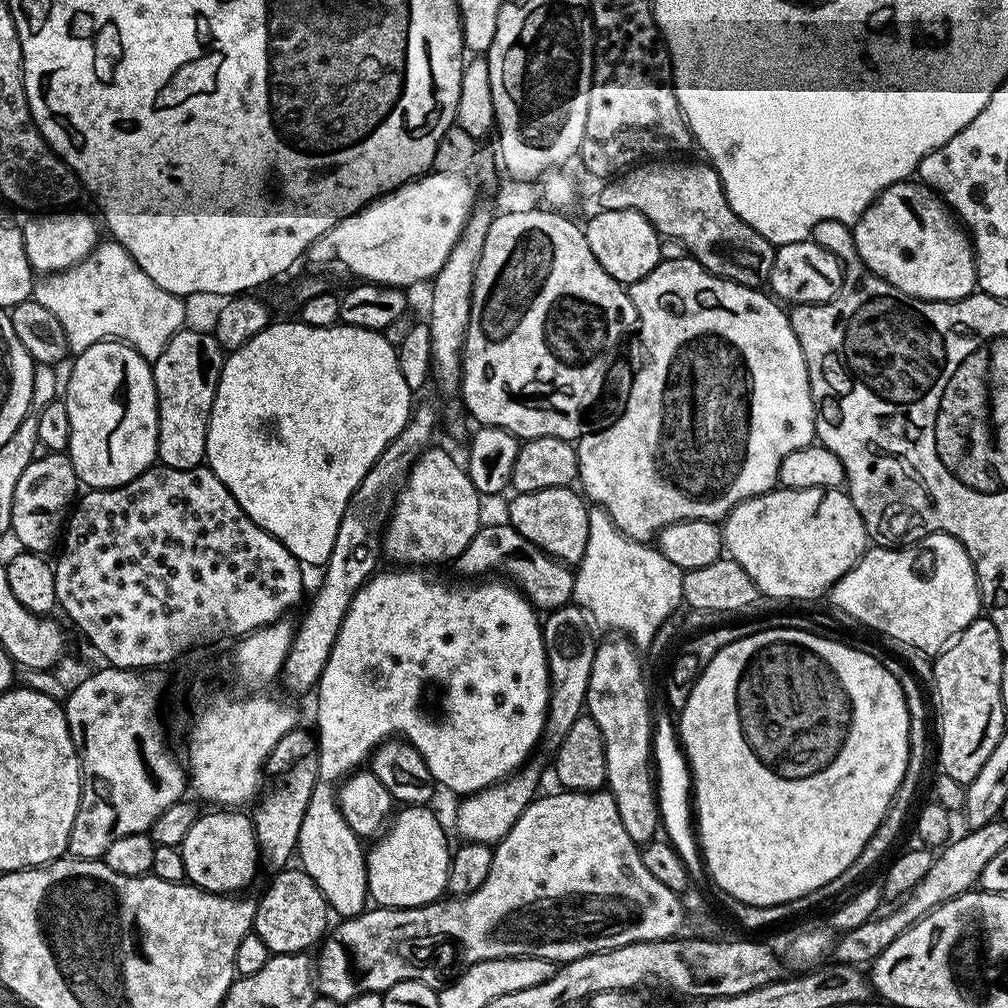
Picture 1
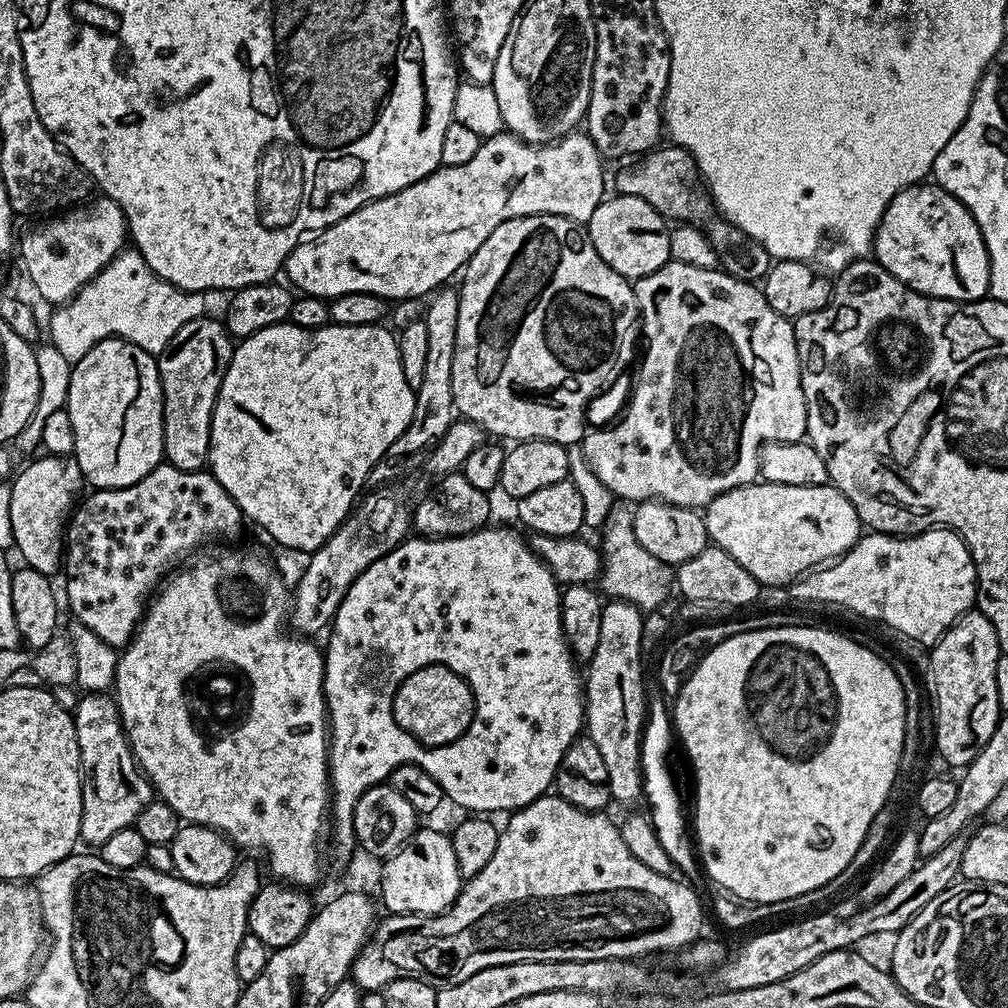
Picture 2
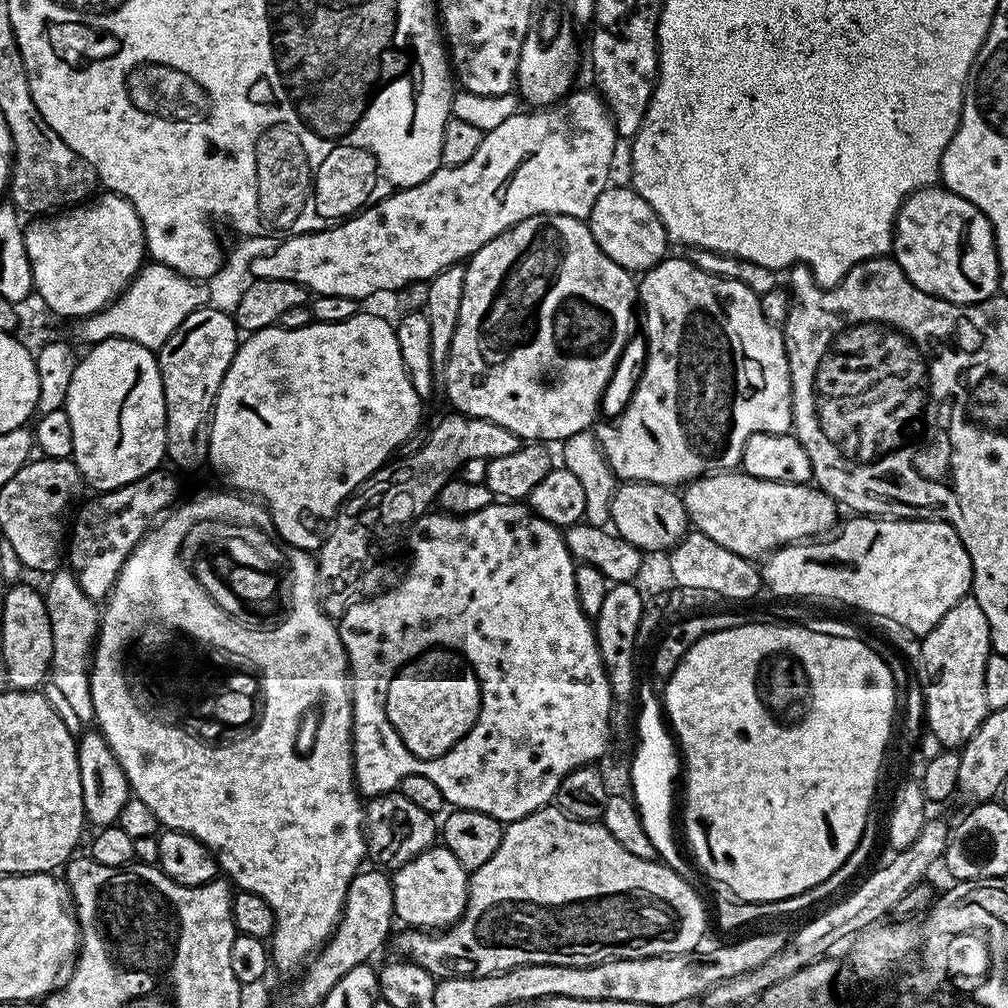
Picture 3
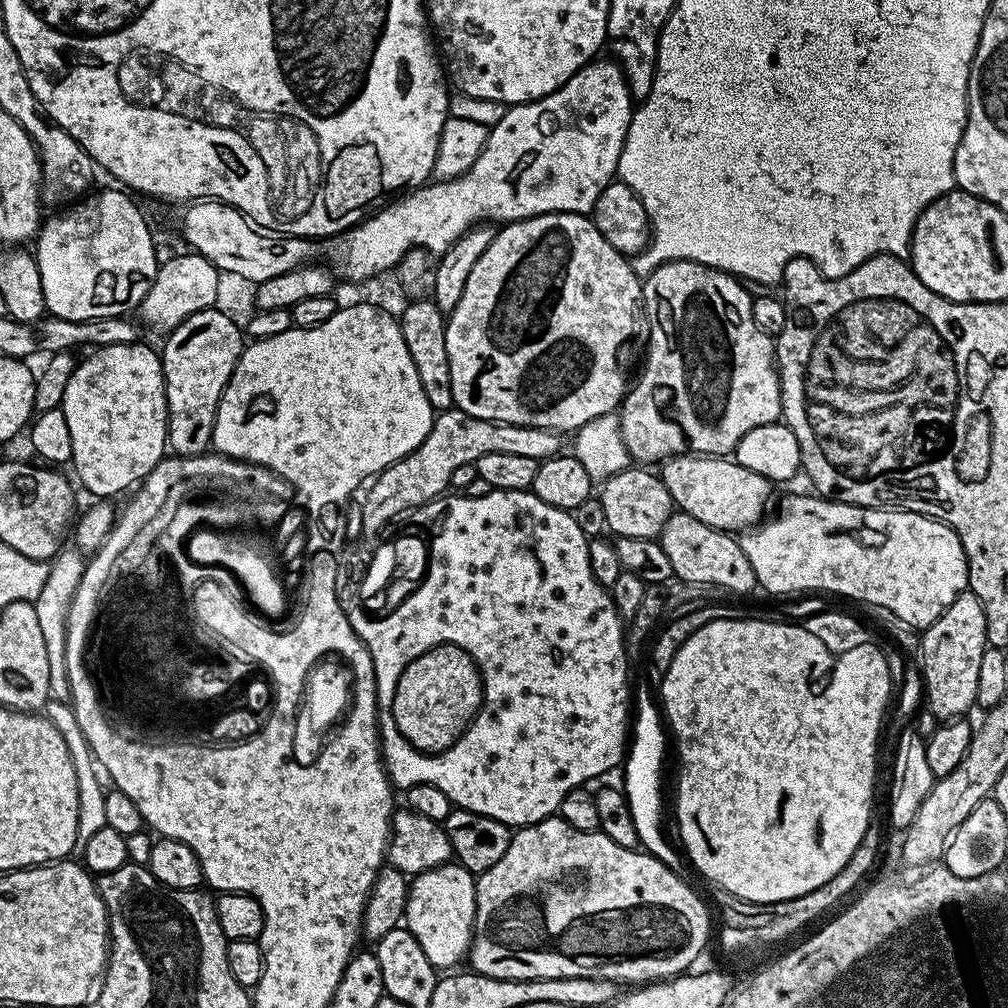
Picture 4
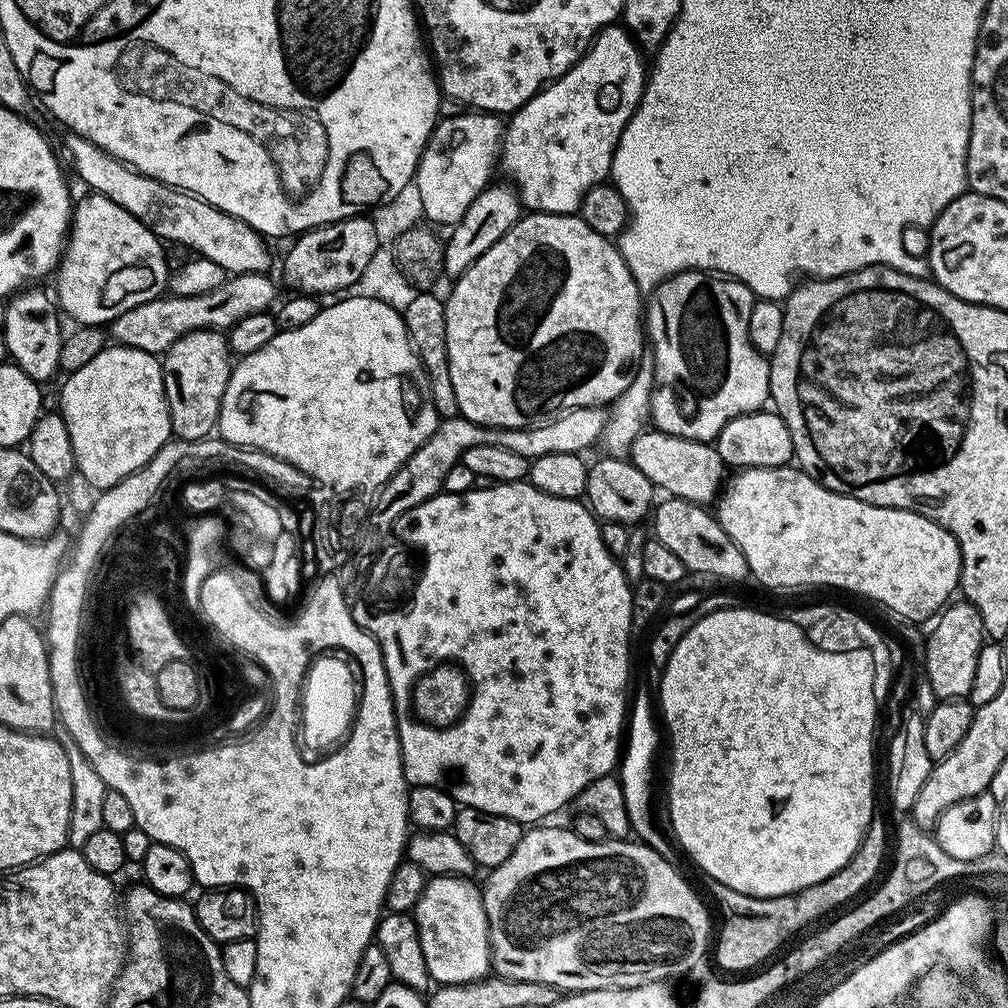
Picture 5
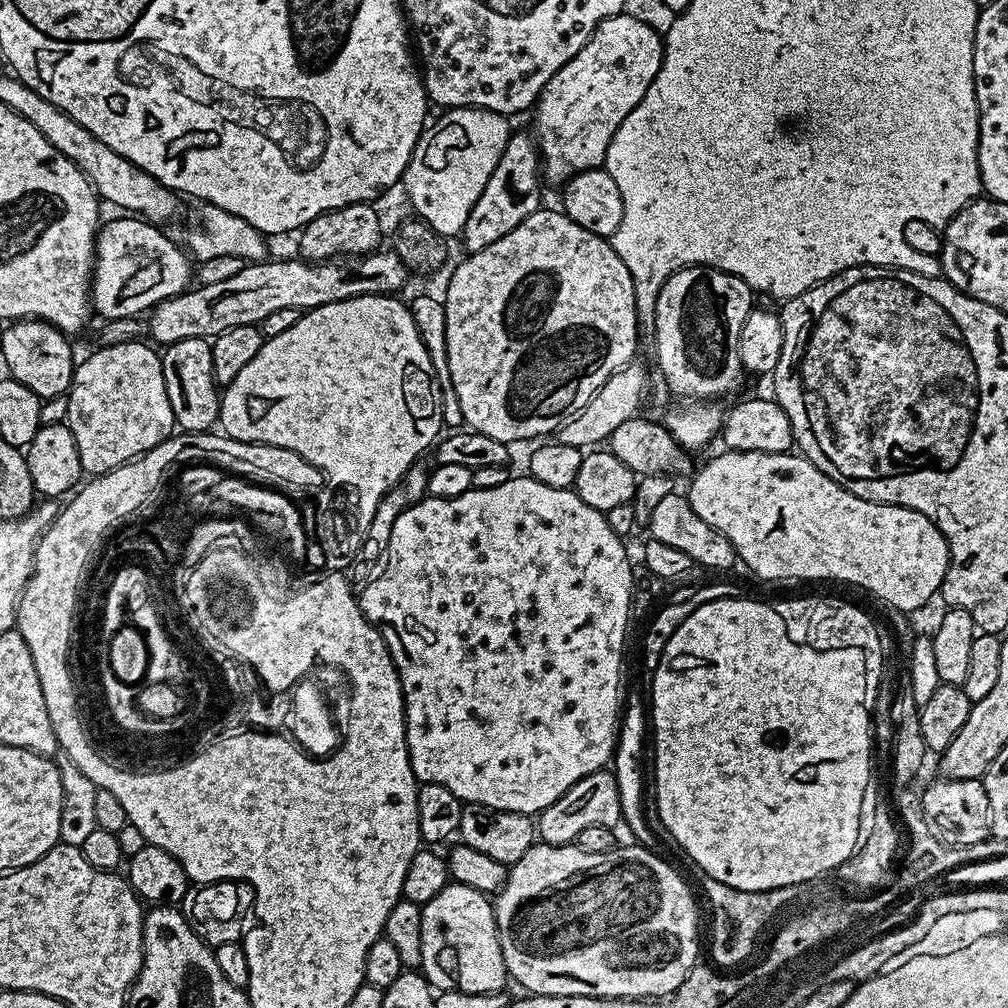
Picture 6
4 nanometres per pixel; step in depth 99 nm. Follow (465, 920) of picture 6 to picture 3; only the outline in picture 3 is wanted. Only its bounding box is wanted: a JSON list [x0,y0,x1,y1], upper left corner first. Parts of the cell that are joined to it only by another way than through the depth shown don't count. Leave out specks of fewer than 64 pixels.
[390,846,469,930]

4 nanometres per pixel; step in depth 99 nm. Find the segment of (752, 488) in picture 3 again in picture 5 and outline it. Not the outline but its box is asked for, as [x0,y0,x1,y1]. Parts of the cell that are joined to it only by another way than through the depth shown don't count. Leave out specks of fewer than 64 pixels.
[630,430,726,506]

